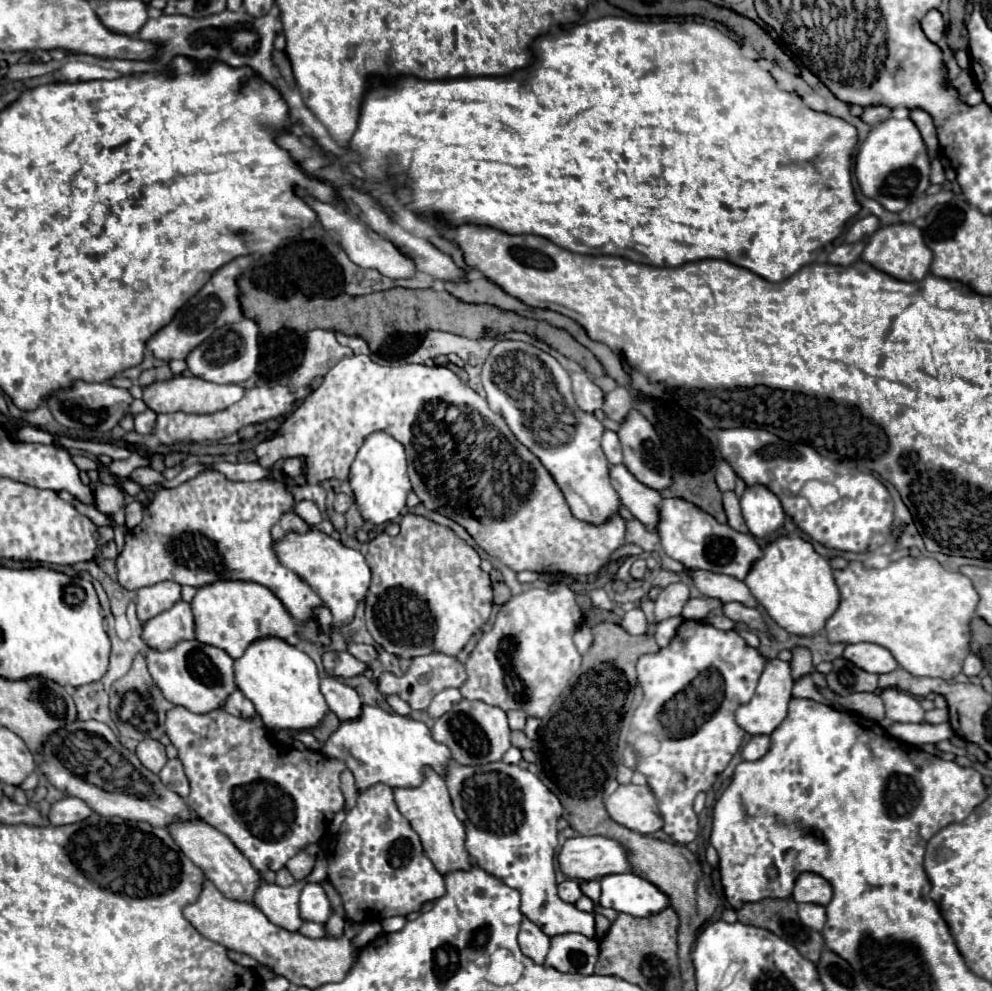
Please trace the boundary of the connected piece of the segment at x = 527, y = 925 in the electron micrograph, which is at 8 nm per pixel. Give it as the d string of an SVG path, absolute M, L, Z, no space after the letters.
M523 918L521 932L519 932L519 946L521 946L521 952L525 956L529 956L537 964L543 964L545 956L547 956L547 950L551 946L551 940L549 940L549 936L545 936L539 930L537 924Z

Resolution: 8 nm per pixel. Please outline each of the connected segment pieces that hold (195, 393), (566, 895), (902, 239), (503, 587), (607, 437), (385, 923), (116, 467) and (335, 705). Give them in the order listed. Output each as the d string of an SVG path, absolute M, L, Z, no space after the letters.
M175 376L165 382L153 382L151 386L143 388L145 404L157 412L193 412L193 414L213 414L225 410L227 406L239 402L245 394L245 388L239 384L213 384L195 376Z
M565 880L563 884L559 884L559 898L561 900L575 904L581 896L583 896L583 892L581 892L581 886L577 880Z
M891 224L885 228L879 228L867 248L861 256L865 262L875 266L877 270L883 270L885 274L891 274L893 278L899 278L903 282L919 282L931 272L931 250L927 250L927 244L923 242L923 232L915 228L913 224Z
M497 582L497 584L493 584L493 592L495 592L495 596L493 596L493 602L495 604L507 604L509 600L511 600L511 590L509 590L509 586L505 584L505 582Z
M607 430L607 432L603 434L603 442L601 442L601 446L603 446L603 452L605 452L609 464L621 464L621 462L623 462L621 442L619 442L619 438L617 438L615 432L609 432L609 430Z
M394 916L381 920L381 925L384 933L391 933L401 930L406 922L406 917Z
M132 452L129 460L113 460L111 464L99 464L99 470L103 472L109 472L109 474L115 474L115 476L126 476L130 477L131 473L138 467L147 466L149 460L139 456L139 453Z
M323 678L321 692L331 708L339 716L339 720L355 720L363 710L363 702L355 688L343 684L337 678Z

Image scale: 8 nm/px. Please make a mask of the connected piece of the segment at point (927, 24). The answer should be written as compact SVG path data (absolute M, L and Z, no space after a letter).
M929 10L921 20L921 28L931 42L939 42L939 38L943 38L945 34L945 22L939 10Z

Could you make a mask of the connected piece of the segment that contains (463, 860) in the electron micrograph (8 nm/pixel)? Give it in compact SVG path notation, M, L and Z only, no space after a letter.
M425 768L425 780L421 786L395 788L395 802L399 812L409 820L411 828L419 834L425 854L441 874L447 874L447 870L467 870L467 866L471 866L471 856L465 850L465 828L453 812L447 784L439 774Z

